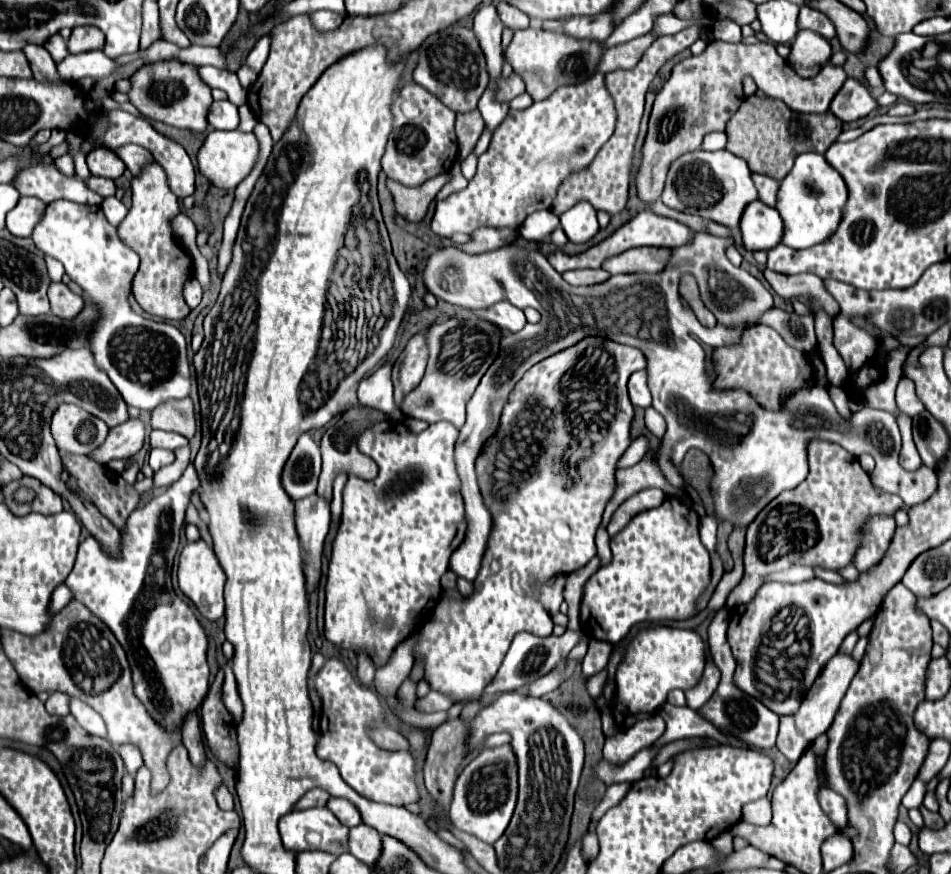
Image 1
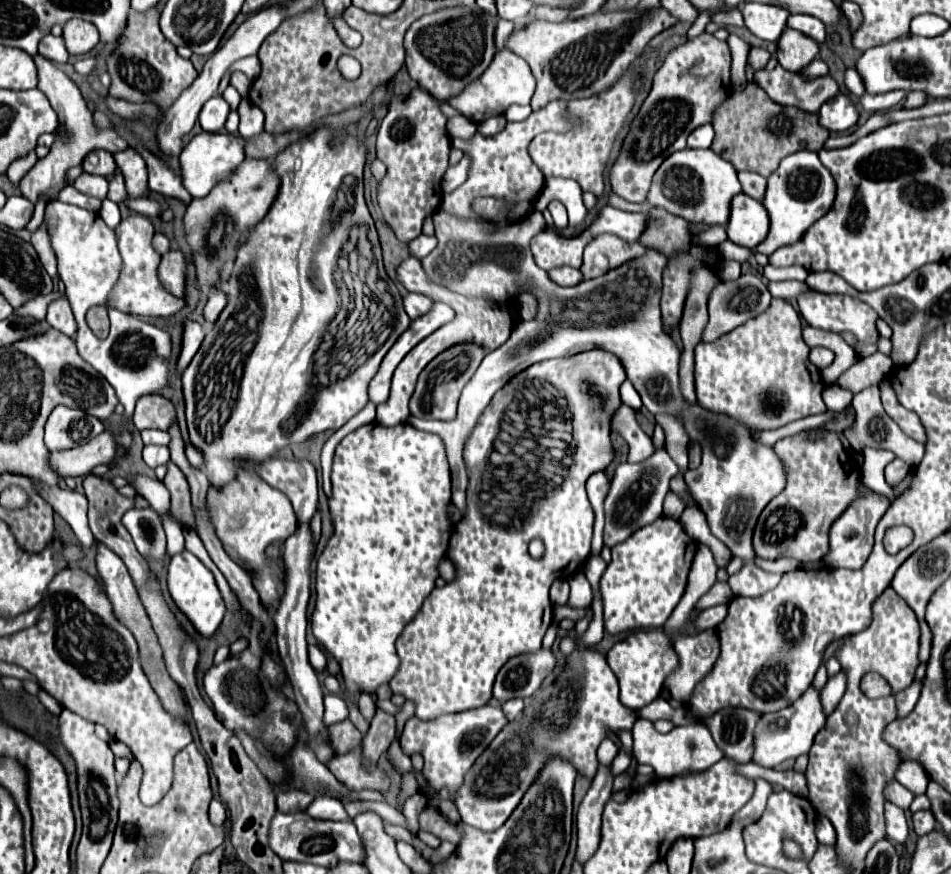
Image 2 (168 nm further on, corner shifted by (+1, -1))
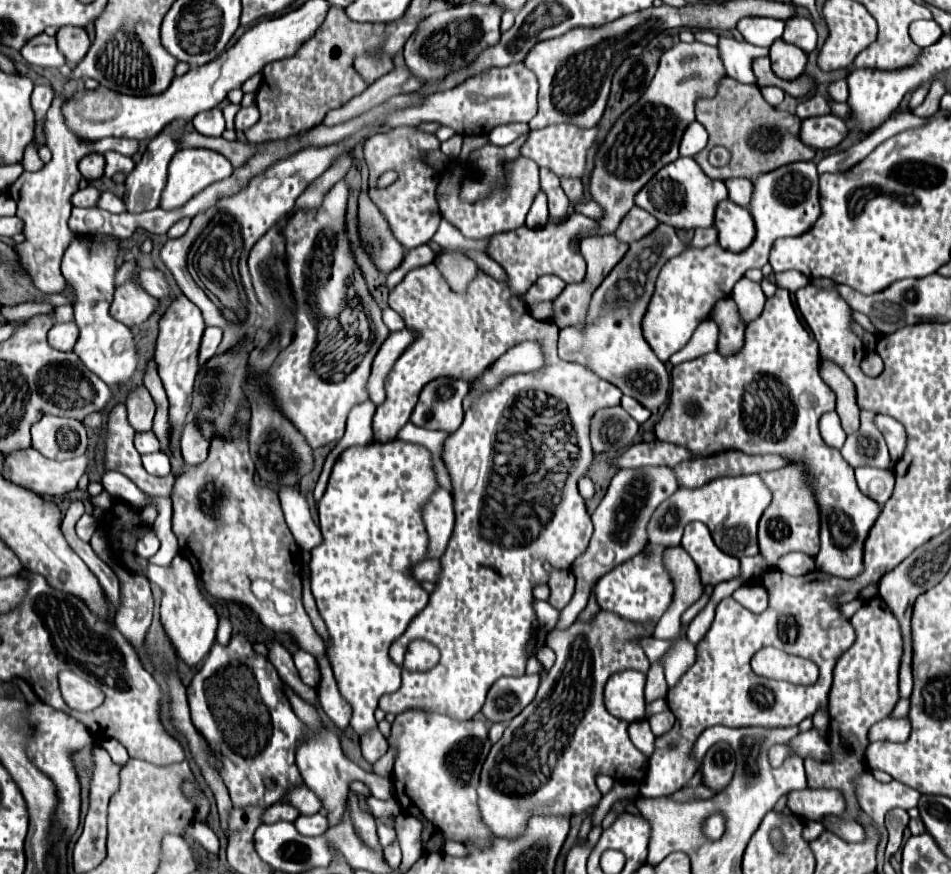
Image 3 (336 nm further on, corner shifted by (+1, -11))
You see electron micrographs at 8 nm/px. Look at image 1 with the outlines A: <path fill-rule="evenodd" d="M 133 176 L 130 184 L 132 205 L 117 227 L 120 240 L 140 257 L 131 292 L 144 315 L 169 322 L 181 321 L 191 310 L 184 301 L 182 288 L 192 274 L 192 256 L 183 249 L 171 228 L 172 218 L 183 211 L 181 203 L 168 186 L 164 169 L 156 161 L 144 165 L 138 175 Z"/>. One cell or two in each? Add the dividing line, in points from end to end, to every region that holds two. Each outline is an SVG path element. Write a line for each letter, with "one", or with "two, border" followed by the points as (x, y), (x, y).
A: one

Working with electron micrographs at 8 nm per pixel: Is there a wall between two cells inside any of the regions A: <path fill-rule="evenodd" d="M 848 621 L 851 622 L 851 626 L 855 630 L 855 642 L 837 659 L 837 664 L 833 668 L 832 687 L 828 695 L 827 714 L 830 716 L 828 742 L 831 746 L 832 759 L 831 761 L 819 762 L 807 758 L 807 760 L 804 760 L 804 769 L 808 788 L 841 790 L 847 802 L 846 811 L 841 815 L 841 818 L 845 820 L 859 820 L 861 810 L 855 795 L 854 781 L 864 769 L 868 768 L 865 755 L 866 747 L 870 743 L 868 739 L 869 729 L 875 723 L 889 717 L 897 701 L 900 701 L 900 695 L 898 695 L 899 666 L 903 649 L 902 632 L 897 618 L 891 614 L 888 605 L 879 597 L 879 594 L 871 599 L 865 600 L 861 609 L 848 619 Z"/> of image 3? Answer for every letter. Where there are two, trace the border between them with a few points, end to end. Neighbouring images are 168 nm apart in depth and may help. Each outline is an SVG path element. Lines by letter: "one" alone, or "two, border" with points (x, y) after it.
A: one

